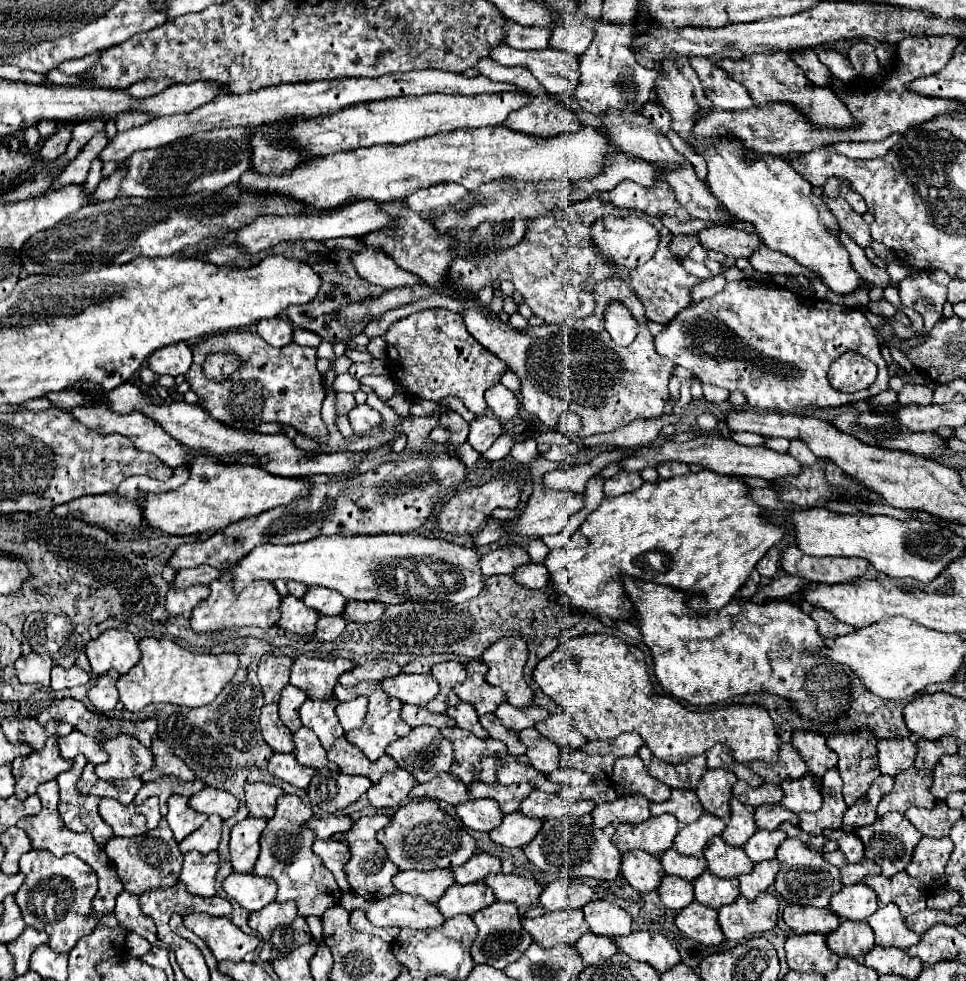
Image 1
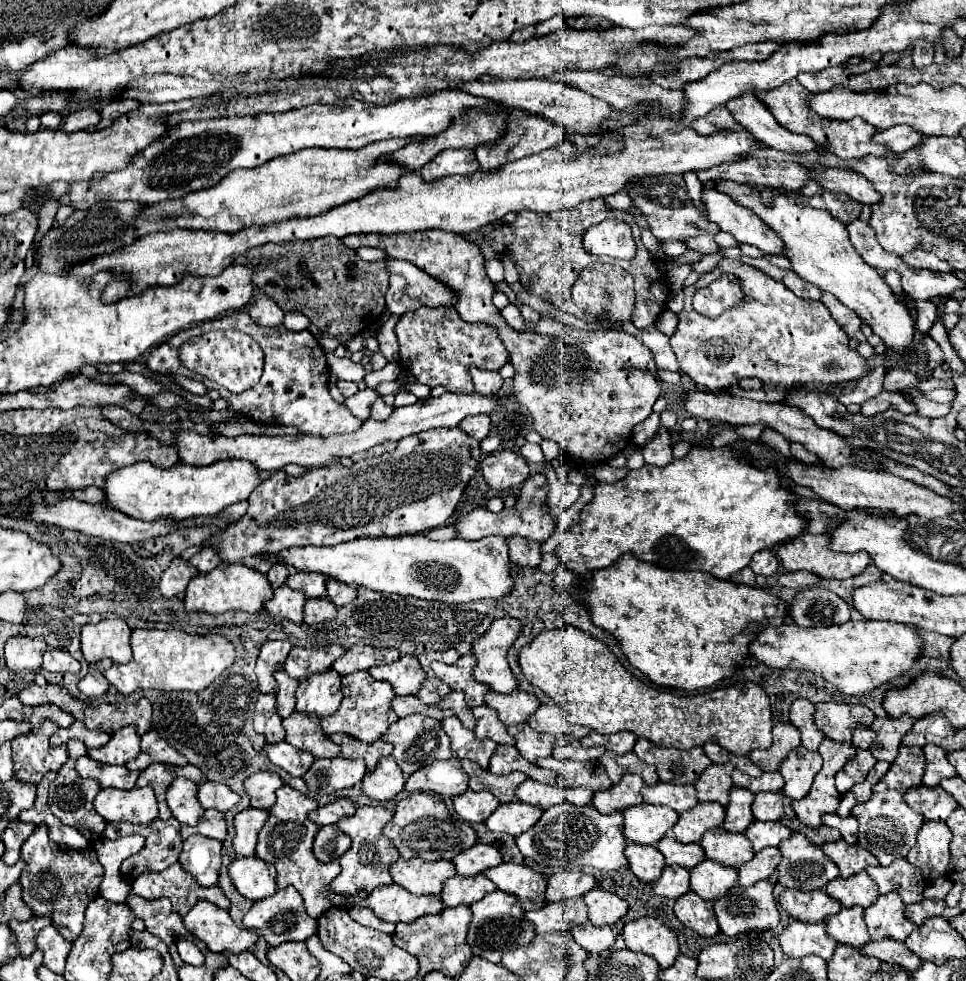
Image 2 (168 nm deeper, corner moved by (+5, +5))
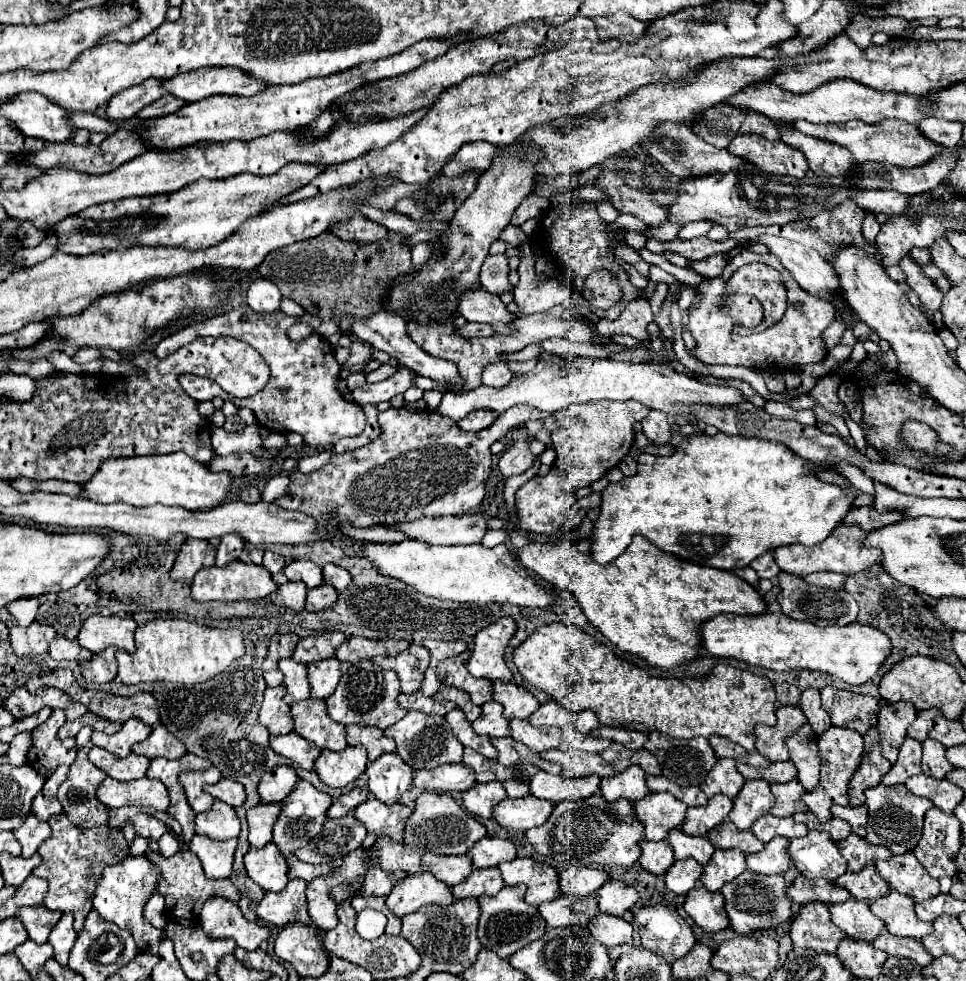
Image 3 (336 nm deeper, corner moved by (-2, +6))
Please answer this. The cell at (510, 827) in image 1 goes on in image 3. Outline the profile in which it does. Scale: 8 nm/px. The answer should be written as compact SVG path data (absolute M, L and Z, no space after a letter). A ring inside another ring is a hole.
M526 795L522 799L504 799L494 807L494 819L508 829L528 831L540 827L552 813L554 805L550 801Z

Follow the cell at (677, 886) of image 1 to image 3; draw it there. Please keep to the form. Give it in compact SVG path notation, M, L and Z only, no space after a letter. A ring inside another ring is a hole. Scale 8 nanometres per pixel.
M684 859L684 861L676 861L664 879L668 891L676 895L686 895L690 889L698 885L700 875L702 875L702 867L694 859Z

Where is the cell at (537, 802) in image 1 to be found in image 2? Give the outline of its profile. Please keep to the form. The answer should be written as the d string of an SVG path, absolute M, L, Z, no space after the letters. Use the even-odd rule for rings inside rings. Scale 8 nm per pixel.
M527 778L519 788L517 788L517 798L533 804L533 806L541 806L543 810L561 804L563 798L563 790L559 786L549 786L549 784L541 784L537 780Z

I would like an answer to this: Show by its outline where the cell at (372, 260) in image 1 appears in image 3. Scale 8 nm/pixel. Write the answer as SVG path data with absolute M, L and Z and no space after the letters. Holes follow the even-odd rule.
M476 287L474 291L466 291L464 295L460 295L456 309L468 321L492 323L494 333L498 335L510 333L508 325L514 317L506 311L506 305L500 301L500 297L488 293L484 287Z

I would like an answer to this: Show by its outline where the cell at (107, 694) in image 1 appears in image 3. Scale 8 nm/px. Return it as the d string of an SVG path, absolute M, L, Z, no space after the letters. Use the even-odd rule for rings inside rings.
M108 647L100 655L94 655L90 661L80 663L86 683L110 683L116 677L116 647Z

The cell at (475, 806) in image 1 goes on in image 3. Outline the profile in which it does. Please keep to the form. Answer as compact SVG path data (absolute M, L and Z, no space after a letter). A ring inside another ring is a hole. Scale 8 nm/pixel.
M490 781L490 783L476 783L474 787L470 787L468 791L462 793L464 799L464 807L482 819L490 819L492 817L492 807L498 805L502 799L506 799L506 791L500 783Z

